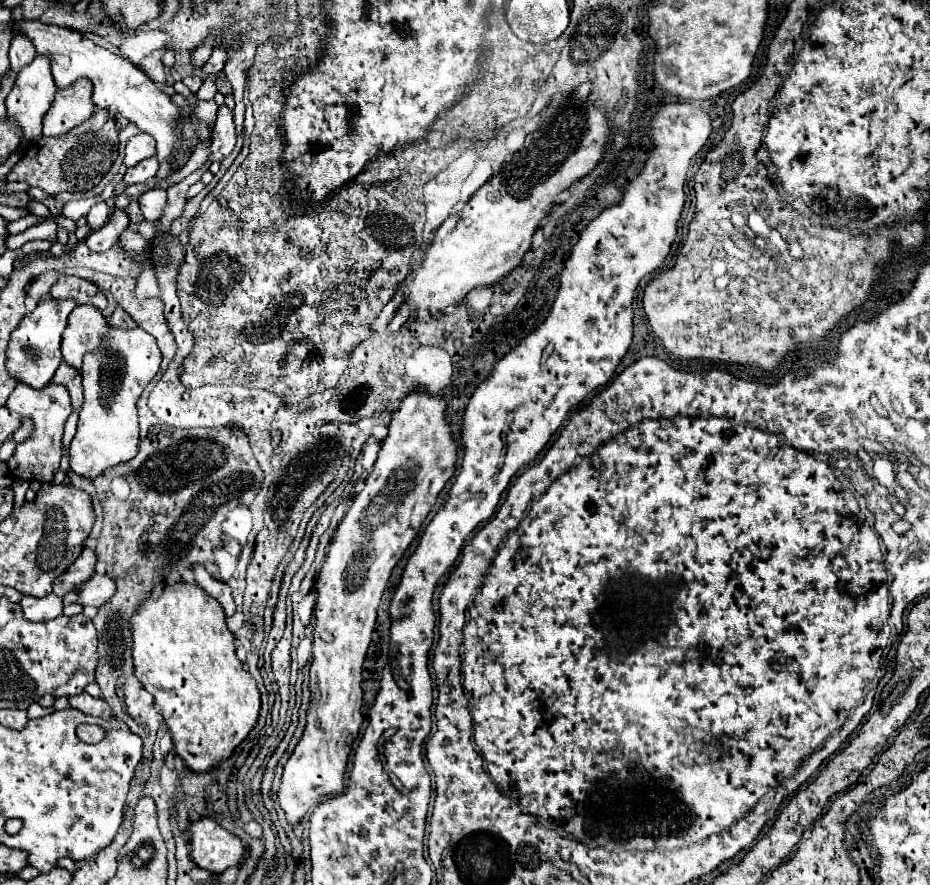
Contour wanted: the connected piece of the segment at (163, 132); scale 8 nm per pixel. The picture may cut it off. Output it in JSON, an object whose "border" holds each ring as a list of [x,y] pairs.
{"border":[[[21,20],[21,22],[13,22],[11,30],[13,30],[13,34],[27,36],[33,42],[37,54],[49,58],[57,88],[69,88],[79,78],[91,80],[91,84],[93,84],[91,100],[97,108],[117,110],[129,122],[135,122],[143,132],[151,134],[157,140],[157,160],[159,160],[157,178],[166,179],[179,170],[179,166],[170,162],[177,158],[179,152],[185,152],[185,148],[187,148],[187,142],[183,142],[183,136],[179,134],[179,128],[177,128],[179,108],[171,102],[171,98],[167,94],[161,92],[161,88],[155,86],[155,82],[151,78],[147,78],[143,74],[143,70],[133,66],[129,60],[93,44],[83,34],[67,30],[67,28],[49,26],[39,20],[27,20],[27,22]]]}

